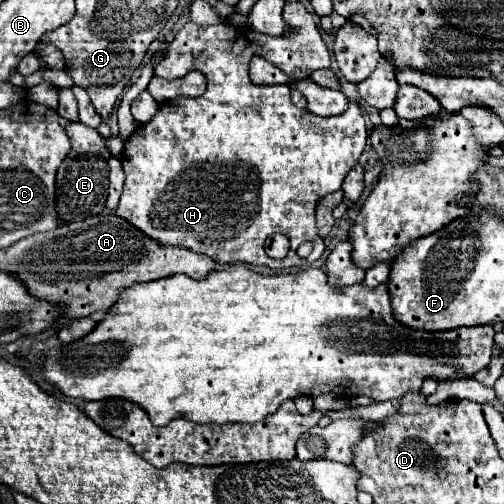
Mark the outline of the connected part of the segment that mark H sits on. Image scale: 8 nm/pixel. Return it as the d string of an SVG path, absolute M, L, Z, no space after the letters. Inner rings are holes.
M299 1L285 3L285 11L289 9L295 9L295 13L283 13L287 25L287 33L283 35L295 35L295 49L291 47L291 39L257 35L247 27L235 27L231 23L209 27L185 23L185 27L169 43L167 61L163 59L155 67L155 75L163 79L181 79L195 69L205 75L207 91L201 97L173 97L165 101L157 115L149 123L139 125L125 141L121 155L125 187L115 213L153 241L159 241L161 245L187 247L217 263L253 263L269 269L305 267L323 255L325 245L317 233L315 205L323 195L341 189L343 179L365 149L367 127L357 101L349 101L349 109L343 115L317 117L291 103L291 89L287 85L263 87L249 79L249 61L255 49L249 39L259 39L259 55L283 69L291 79L305 79L317 69L331 67L331 55L321 39L315 19L313 25L301 25L307 9ZM271 233L283 233L289 237L291 249L285 259L277 261L267 257L265 241ZM305 241L313 243L313 251L307 259L301 259L297 255L297 247Z

